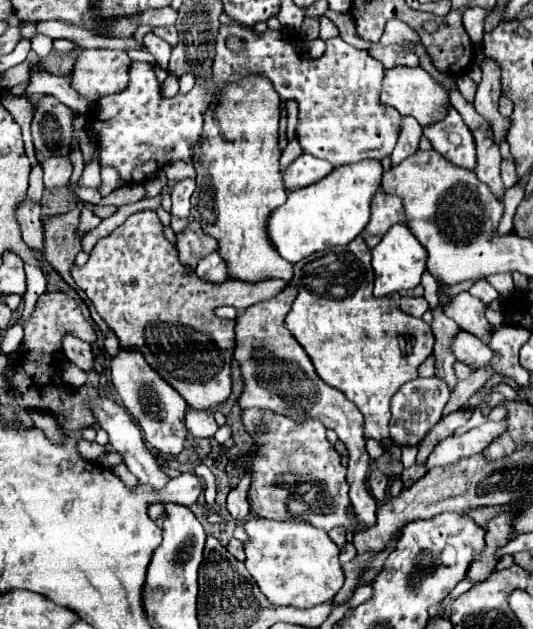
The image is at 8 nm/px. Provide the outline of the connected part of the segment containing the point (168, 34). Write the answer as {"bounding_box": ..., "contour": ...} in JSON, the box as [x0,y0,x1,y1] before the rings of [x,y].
{"bounding_box":[154,26,178,46],"contour":[[[174,26],[172,28],[154,28],[154,34],[160,36],[160,38],[164,38],[170,46],[178,44],[178,32],[176,32]]]}

